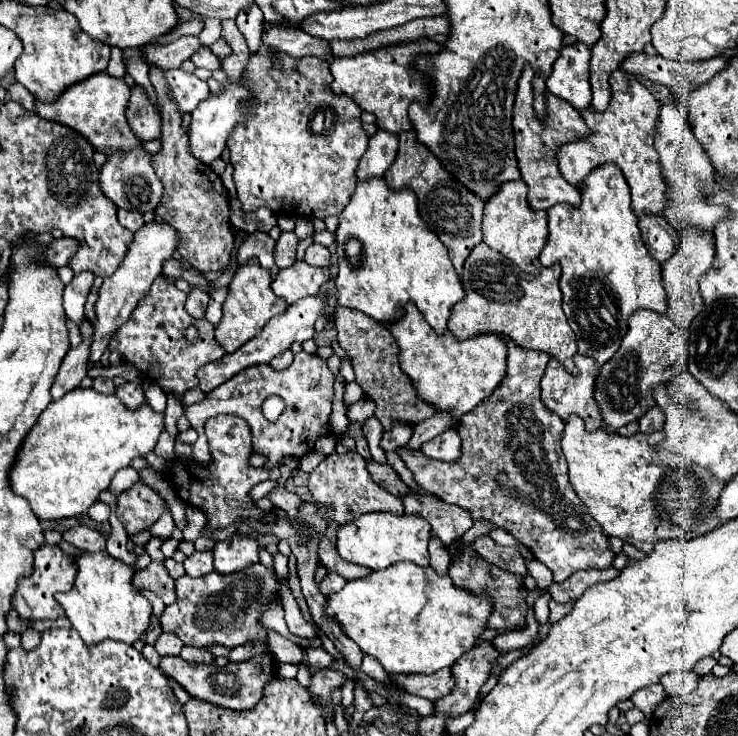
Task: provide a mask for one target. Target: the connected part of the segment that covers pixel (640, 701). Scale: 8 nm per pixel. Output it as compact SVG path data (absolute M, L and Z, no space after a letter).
M650 684L646 688L640 688L634 692L632 702L636 708L640 708L646 716L652 716L652 712L656 710L656 706L666 698L666 692L662 688L662 684Z

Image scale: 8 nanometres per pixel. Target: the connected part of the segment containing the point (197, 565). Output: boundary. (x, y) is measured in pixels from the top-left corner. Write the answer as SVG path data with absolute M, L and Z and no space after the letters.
M194 552L192 556L188 556L184 560L184 570L188 576L192 578L200 578L204 574L210 574L214 572L214 566L212 566L212 552Z

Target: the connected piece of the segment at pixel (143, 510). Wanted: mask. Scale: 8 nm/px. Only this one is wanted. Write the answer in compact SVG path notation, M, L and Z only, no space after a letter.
M136 482L132 488L118 496L118 520L124 524L128 534L148 530L164 512L168 504L160 494L144 482Z

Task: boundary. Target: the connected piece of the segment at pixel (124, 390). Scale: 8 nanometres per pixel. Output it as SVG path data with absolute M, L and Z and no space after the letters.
M124 382L122 386L116 388L116 396L120 398L120 402L126 406L126 408L140 408L146 404L146 396L144 396L144 390L140 384L132 384L132 382Z

